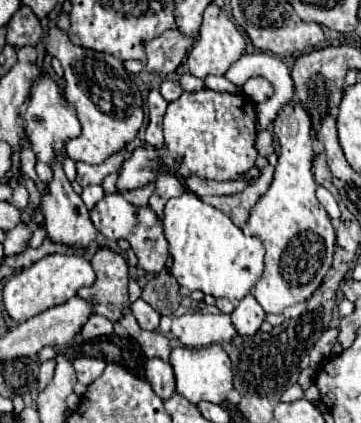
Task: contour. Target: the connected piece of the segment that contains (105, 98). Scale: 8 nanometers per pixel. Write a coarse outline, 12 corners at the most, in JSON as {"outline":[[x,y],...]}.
{"outline":[[59,27],[47,51],[65,71],[81,137],[69,159],[103,163],[139,133],[139,87],[121,59]]}

